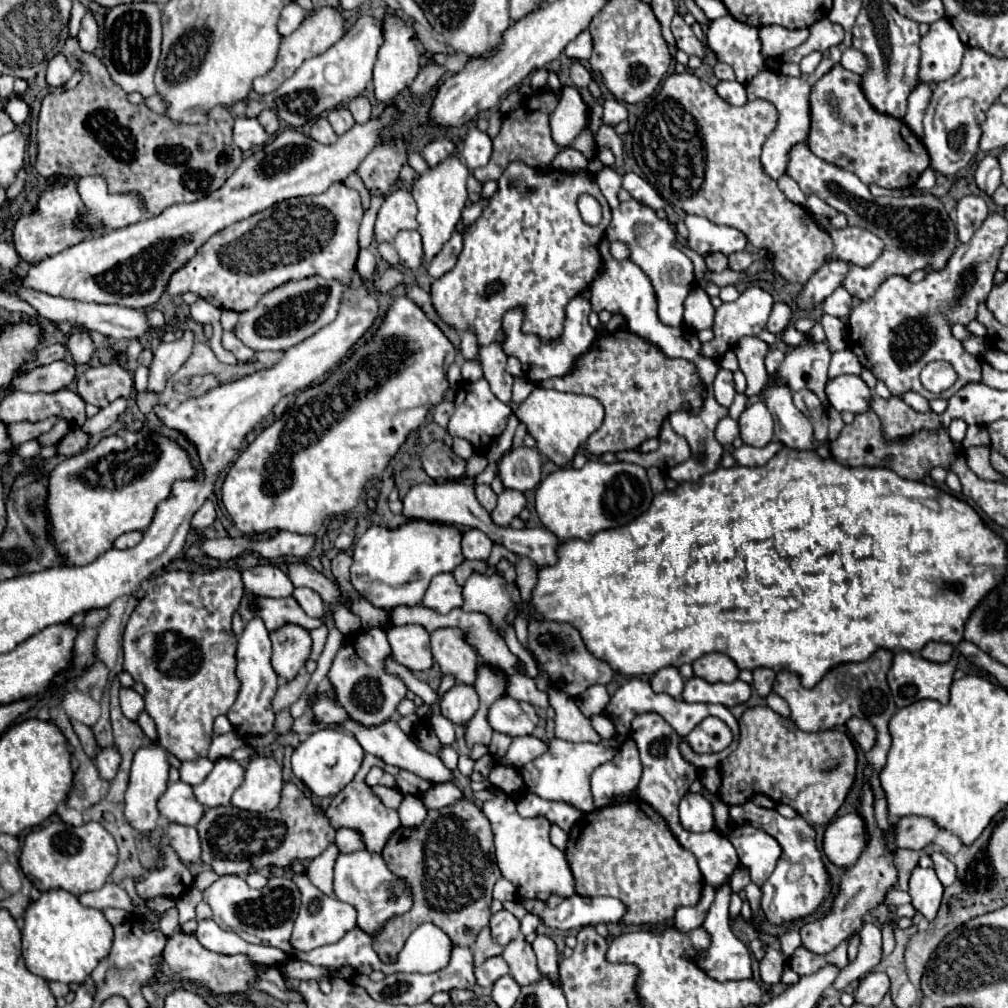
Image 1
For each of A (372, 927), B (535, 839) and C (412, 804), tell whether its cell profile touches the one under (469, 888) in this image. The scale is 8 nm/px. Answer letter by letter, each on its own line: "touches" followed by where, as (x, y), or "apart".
A: touches (408, 889)
B: touches (493, 839)
C: touches (416, 827)

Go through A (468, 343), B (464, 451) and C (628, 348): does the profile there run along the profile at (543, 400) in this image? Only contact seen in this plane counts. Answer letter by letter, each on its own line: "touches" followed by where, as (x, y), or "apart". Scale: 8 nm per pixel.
A: apart
B: apart
C: touches (582, 394)

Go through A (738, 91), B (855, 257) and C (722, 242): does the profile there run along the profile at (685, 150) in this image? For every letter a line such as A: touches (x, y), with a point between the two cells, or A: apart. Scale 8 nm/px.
A: touches (725, 100)
B: touches (825, 232)
C: touches (721, 224)

